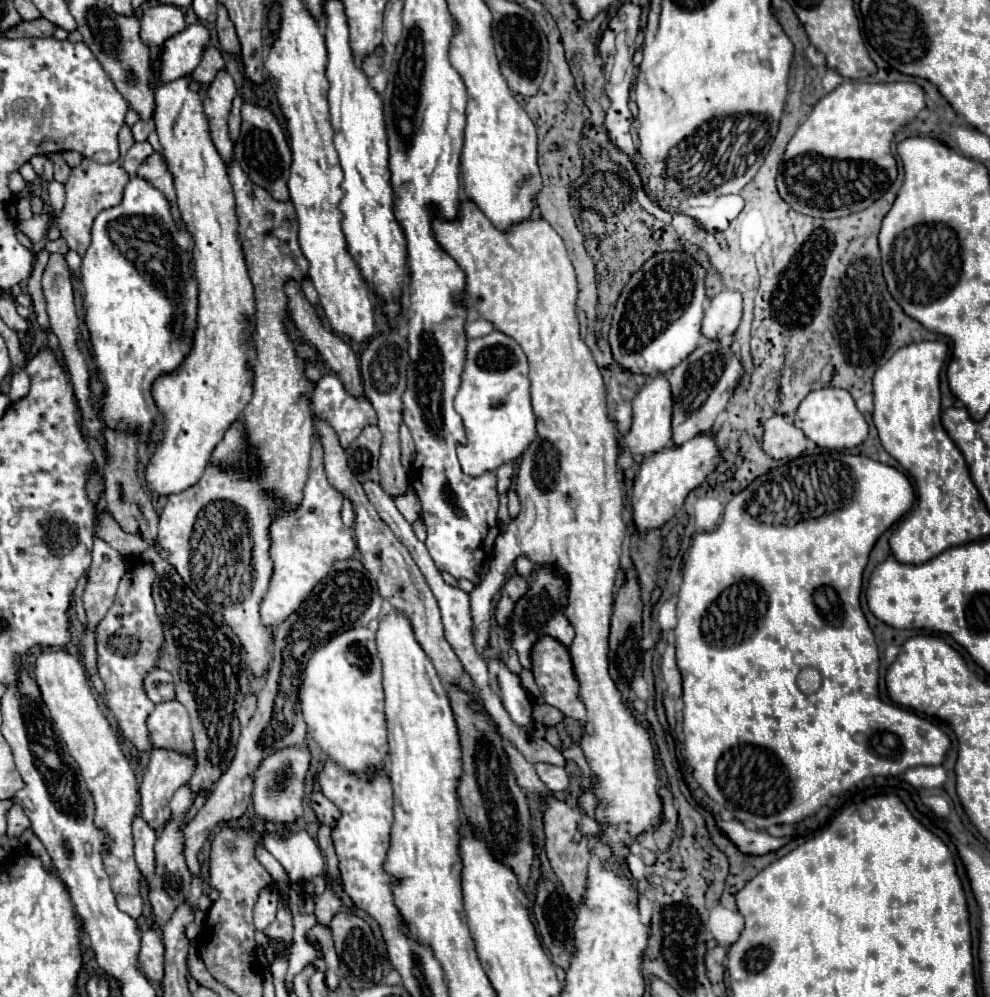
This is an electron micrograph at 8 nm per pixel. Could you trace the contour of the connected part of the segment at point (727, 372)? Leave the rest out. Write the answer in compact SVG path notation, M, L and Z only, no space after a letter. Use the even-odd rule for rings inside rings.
M702 341L678 367L670 371L670 389L672 389L672 441L674 445L682 445L696 435L702 435L712 429L720 411L724 411L738 379L742 375L742 367L738 357L730 353L730 349L720 347L718 341Z

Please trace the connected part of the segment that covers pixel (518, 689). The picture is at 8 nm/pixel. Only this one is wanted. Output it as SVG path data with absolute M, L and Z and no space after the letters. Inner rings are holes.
M500 663L498 689L500 689L500 697L504 701L504 707L510 713L512 721L520 727L528 727L532 721L532 717L530 717L532 701L530 701L528 693L524 691L524 687L520 685L520 679L514 673L510 673L504 663Z

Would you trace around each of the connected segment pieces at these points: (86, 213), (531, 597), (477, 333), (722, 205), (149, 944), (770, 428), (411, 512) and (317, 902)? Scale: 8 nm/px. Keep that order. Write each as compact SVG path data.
M124 125L120 129L120 159L116 163L100 165L100 163L94 163L92 159L82 159L82 163L78 167L74 167L72 173L70 173L70 179L66 183L66 203L64 203L62 211L60 211L60 215L56 217L56 225L58 225L60 235L66 239L68 247L72 251L76 251L78 255L84 255L84 251L90 245L90 229L92 229L94 217L102 209L114 207L114 205L118 205L122 201L124 185L130 179L130 175L122 169L122 161L124 161L126 151L132 147L132 143L134 143L134 139L132 139L130 127Z
M544 563L544 565L536 565L536 569L530 573L528 585L530 587L528 587L526 595L522 595L514 603L512 615L508 617L508 629L512 633L510 647L518 653L518 661L522 665L522 669L526 669L526 671L532 669L532 663L530 663L532 645L536 645L536 641L542 635L554 637L566 649L570 649L570 645L574 641L574 627L564 613L568 607L568 579L564 575L560 575L552 565Z
M470 319L470 321L466 321L466 335L468 335L468 339L484 337L484 335L488 335L492 329L494 329L492 323L488 323L488 321L484 321L484 319Z
M722 195L712 207L686 207L686 215L692 217L700 229L708 233L718 233L728 229L728 225L738 217L742 207L744 199L740 195Z
M144 931L140 939L138 967L148 979L162 981L164 977L164 943L156 931Z
M774 415L764 423L762 449L772 459L798 457L806 449L806 435L786 415Z
M410 487L402 495L396 497L396 505L398 505L398 511L406 517L406 521L412 523L420 517L420 501L418 501L416 493L412 493Z
M326 887L324 893L314 897L314 915L316 915L318 923L322 923L322 925L328 925L332 915L338 913L340 909L344 909L344 905L340 905L340 899L332 893L330 887Z

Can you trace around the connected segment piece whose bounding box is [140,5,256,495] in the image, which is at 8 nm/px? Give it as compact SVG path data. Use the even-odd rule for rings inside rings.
M150 5L142 11L140 37L148 45L152 67L156 69L156 133L164 149L166 165L174 177L182 221L194 237L194 267L200 299L194 347L188 361L184 361L184 369L158 377L152 387L152 397L164 417L164 441L156 447L146 467L146 481L160 495L180 493L202 477L212 449L222 441L228 425L240 417L244 405L252 399L254 371L250 361L256 357L252 323L256 305L238 237L236 207L226 165L212 143L200 95L190 89L192 77L184 75L174 81L160 79L164 43L184 29L184 13L176 5Z

